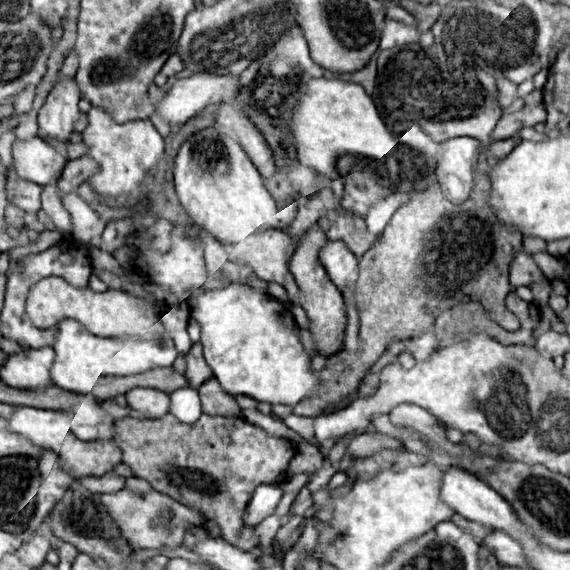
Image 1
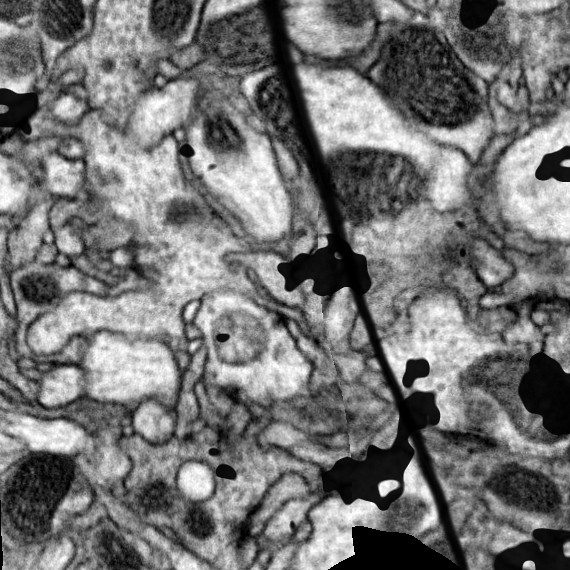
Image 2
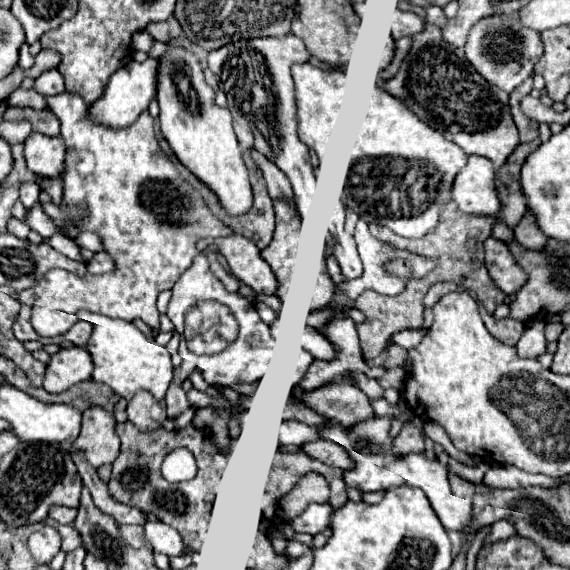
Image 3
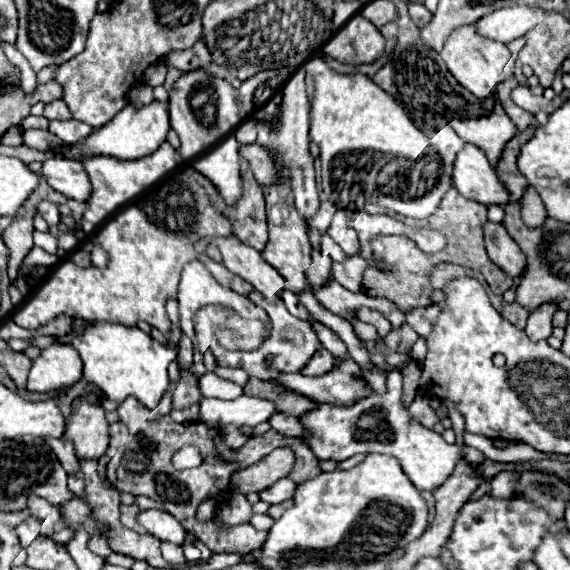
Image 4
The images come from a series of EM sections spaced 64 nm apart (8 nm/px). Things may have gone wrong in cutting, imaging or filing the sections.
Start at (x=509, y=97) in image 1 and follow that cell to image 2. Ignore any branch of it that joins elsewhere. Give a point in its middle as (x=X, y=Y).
(x=509, y=98)

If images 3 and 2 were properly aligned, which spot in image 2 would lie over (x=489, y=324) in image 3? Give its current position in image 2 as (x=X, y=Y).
(x=472, y=313)

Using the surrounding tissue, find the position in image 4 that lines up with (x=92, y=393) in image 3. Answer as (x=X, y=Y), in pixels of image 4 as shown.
(x=79, y=392)

